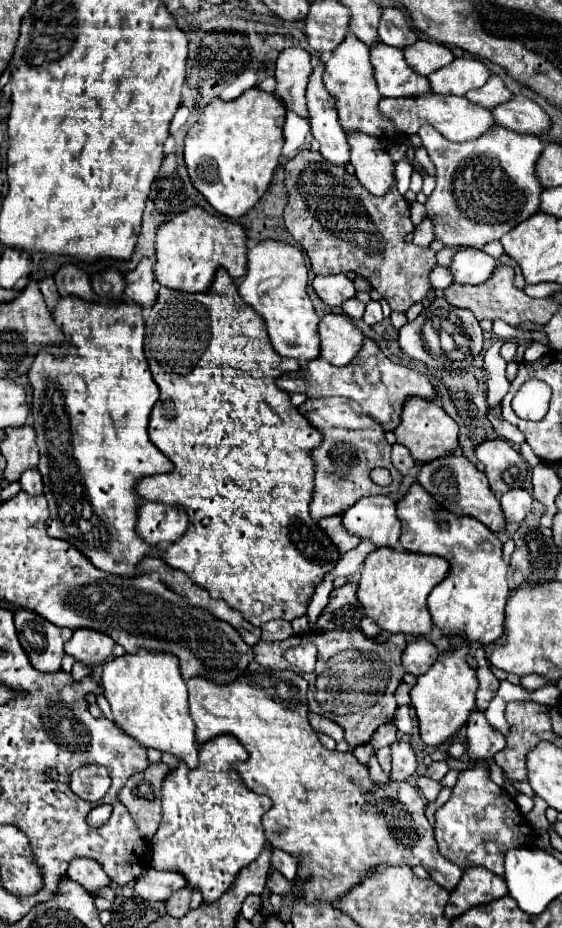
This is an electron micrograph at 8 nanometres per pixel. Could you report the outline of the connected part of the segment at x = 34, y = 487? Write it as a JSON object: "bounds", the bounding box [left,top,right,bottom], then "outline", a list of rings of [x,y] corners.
{"bounds":[21,469,43,495],"outline":[[[27,469],[21,479],[21,489],[31,493],[31,495],[41,495],[43,493],[43,479],[41,479],[41,473],[37,469]]]}

